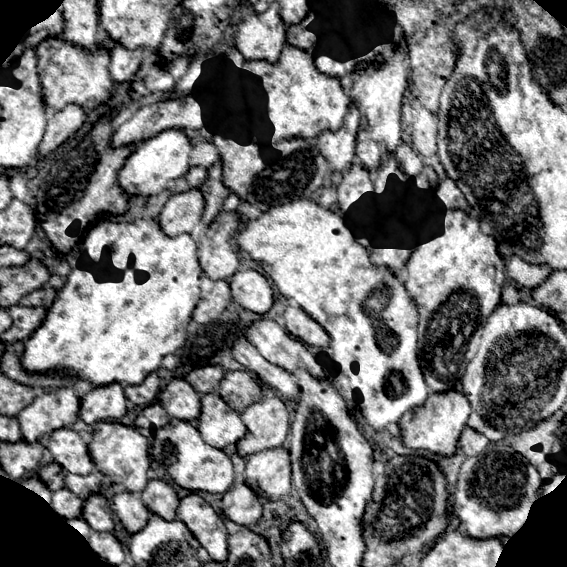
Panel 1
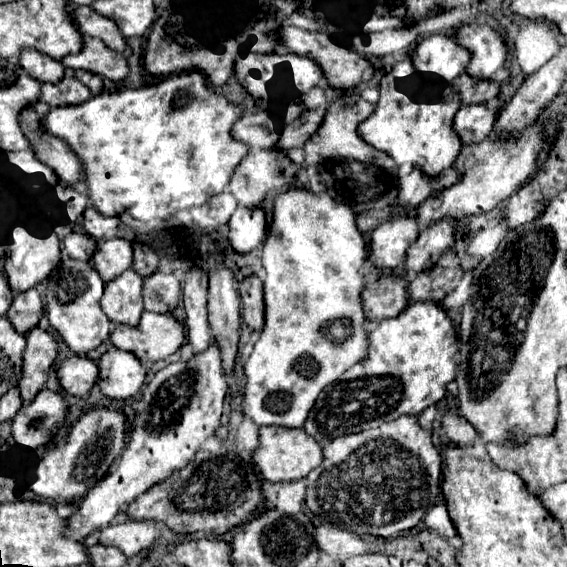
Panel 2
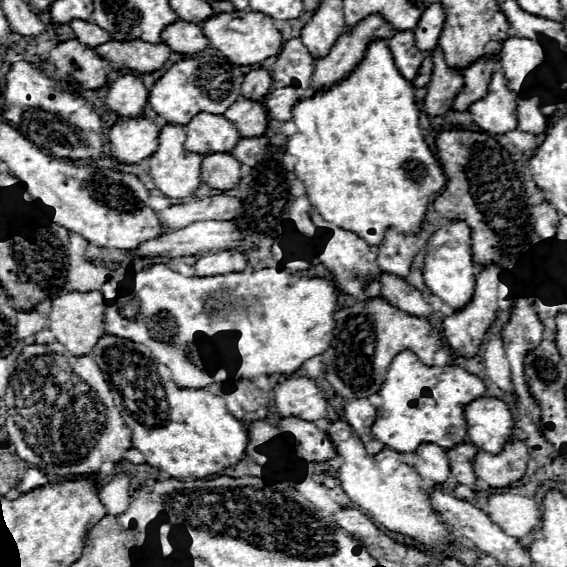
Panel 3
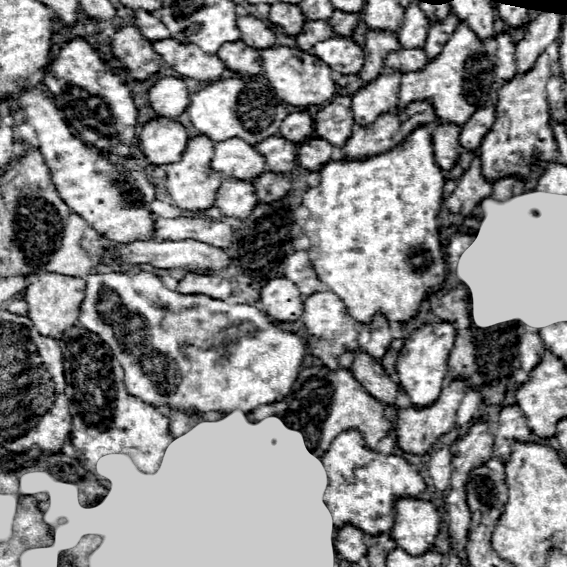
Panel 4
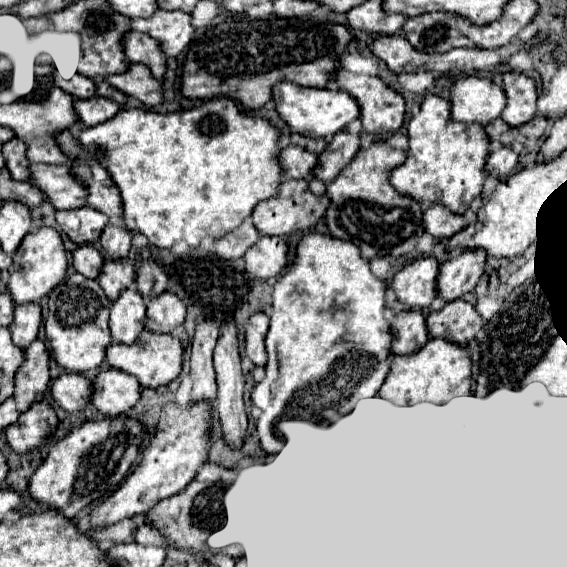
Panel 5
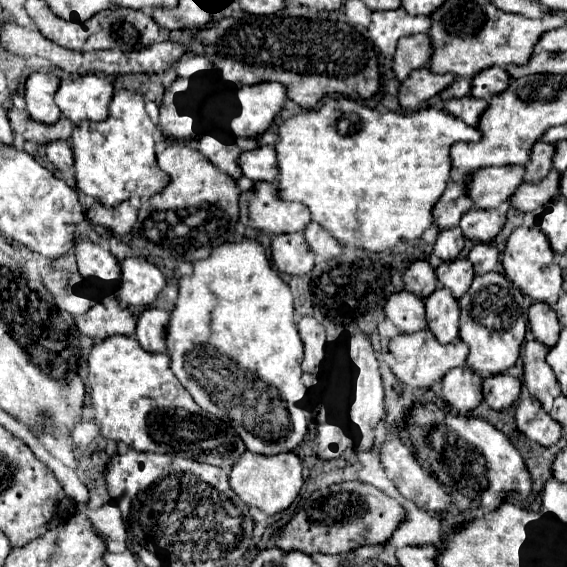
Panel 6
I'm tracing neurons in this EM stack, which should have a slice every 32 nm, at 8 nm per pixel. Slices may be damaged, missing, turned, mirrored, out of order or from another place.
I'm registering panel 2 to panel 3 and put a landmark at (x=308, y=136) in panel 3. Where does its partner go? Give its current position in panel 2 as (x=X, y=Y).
(x=136, y=200)

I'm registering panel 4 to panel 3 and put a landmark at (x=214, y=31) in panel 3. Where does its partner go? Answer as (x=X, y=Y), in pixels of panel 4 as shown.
(x=271, y=64)

